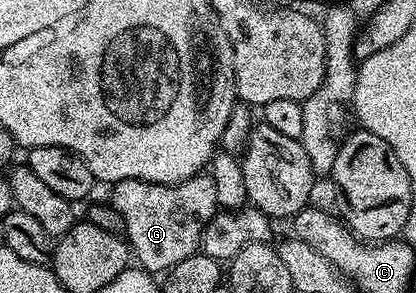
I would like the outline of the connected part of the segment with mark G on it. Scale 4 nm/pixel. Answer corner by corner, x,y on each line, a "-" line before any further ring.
199,174
179,184
121,180
114,185
109,204
116,206
120,218
124,218
125,239
133,259
151,274
165,273
176,262
199,255
205,227
220,211
214,179
209,174

